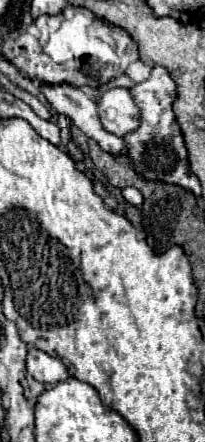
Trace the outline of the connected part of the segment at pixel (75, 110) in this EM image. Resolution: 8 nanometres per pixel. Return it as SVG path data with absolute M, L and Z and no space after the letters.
M70 84L42 86L42 92L48 98L48 102L56 108L58 114L68 116L86 136L96 140L102 150L112 152L112 154L124 152L122 138L104 132L98 112L96 112L96 102L92 100L88 92L84 94L80 88L74 88Z

